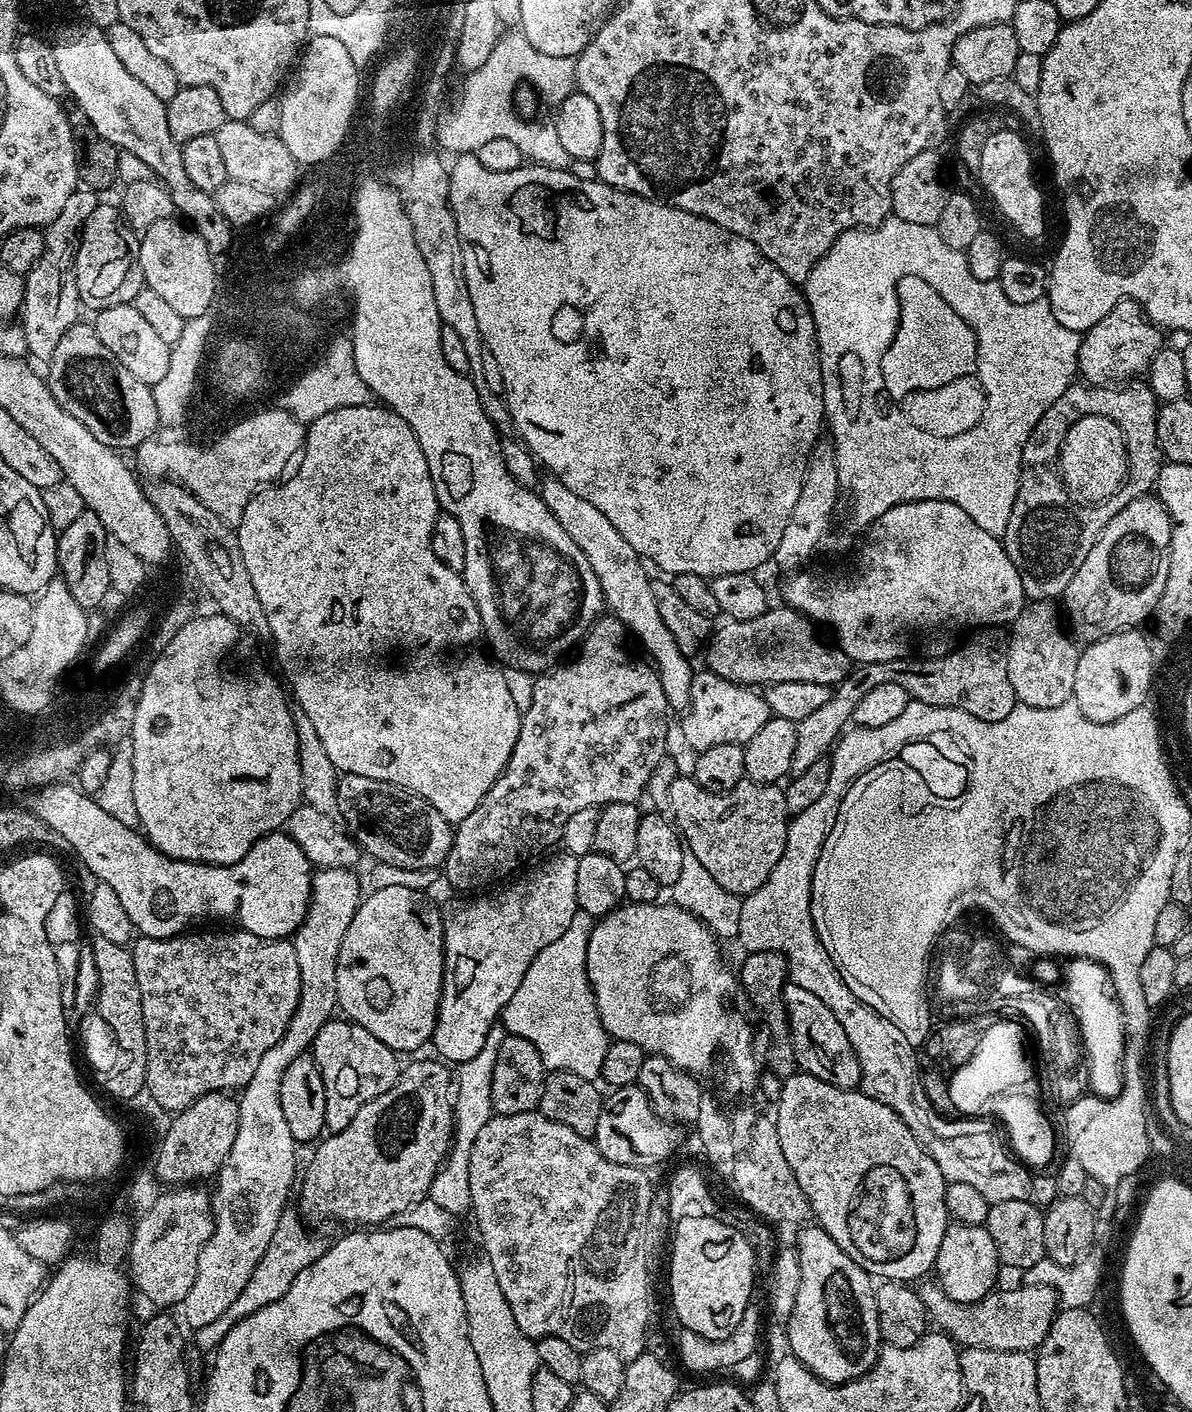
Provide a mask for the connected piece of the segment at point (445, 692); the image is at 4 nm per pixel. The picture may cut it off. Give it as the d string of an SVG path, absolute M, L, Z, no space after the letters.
M369 402L362 406L330 410L330 414L322 414L322 418L311 421L306 428L299 464L296 476L289 475L275 486L261 488L248 503L239 524L234 528L242 562L246 562L250 582L254 582L254 591L258 593L258 602L262 602L262 614L266 614L267 635L272 636L276 643L276 660L284 671L283 679L286 684L288 679L287 687L290 692L292 687L291 695L294 700L296 695L295 703L304 711L306 718L314 722L314 730L318 730L318 738L330 762L334 762L337 773L358 774L362 778L396 784L430 802L430 806L434 806L442 818L455 826L472 813L472 809L478 806L490 786L494 786L502 774L518 738L522 712L510 698L504 668L493 662L482 647L484 627L478 606L464 585L463 575L450 570L450 566L442 563L432 549L434 522L442 509L436 500L426 454L422 454L422 446L414 430L410 430L408 423L397 412Z

